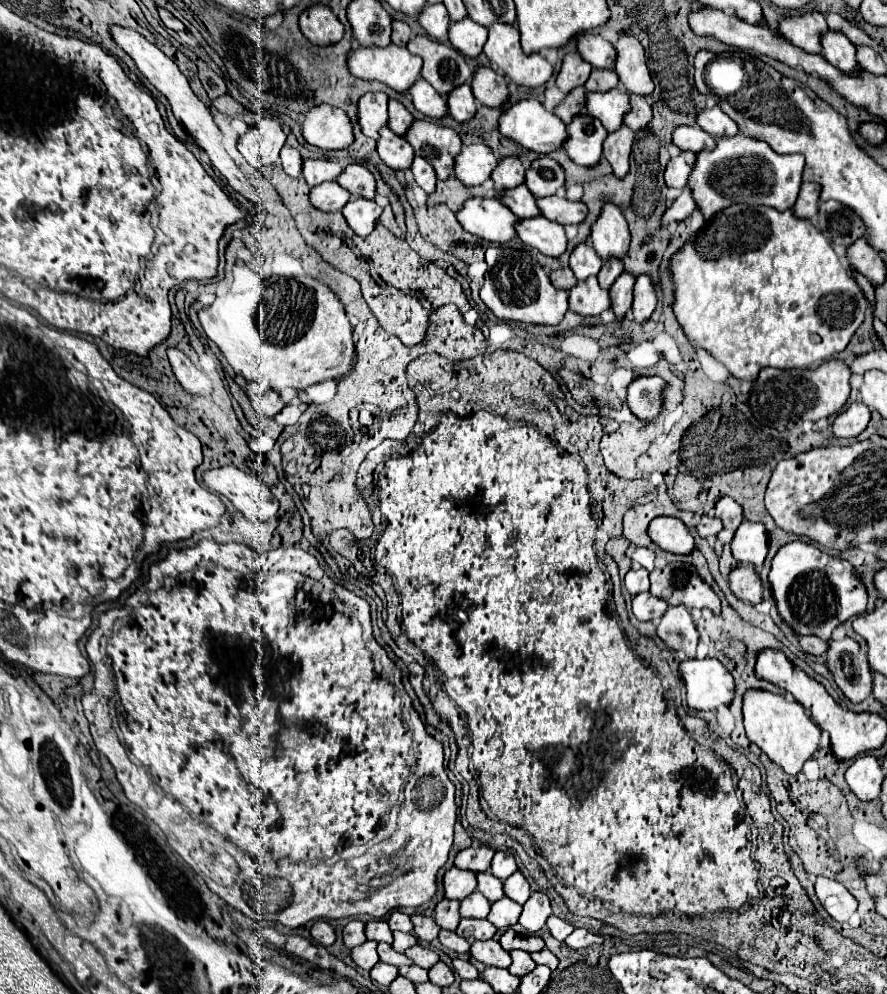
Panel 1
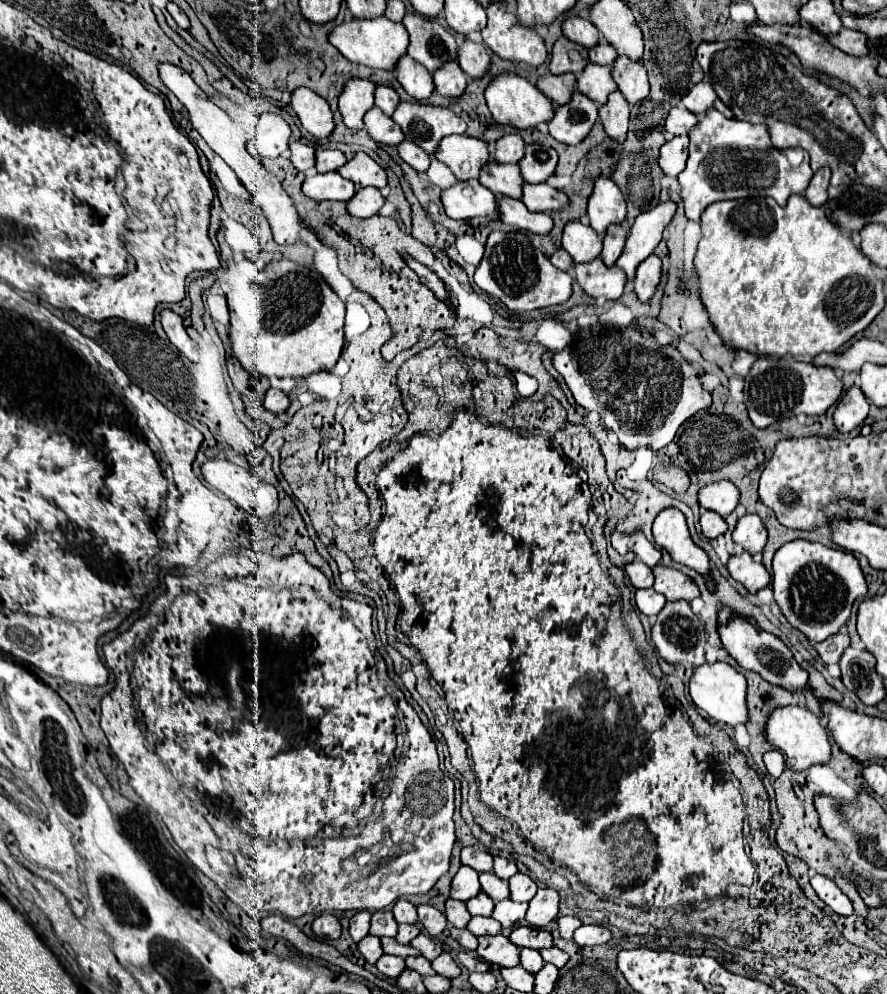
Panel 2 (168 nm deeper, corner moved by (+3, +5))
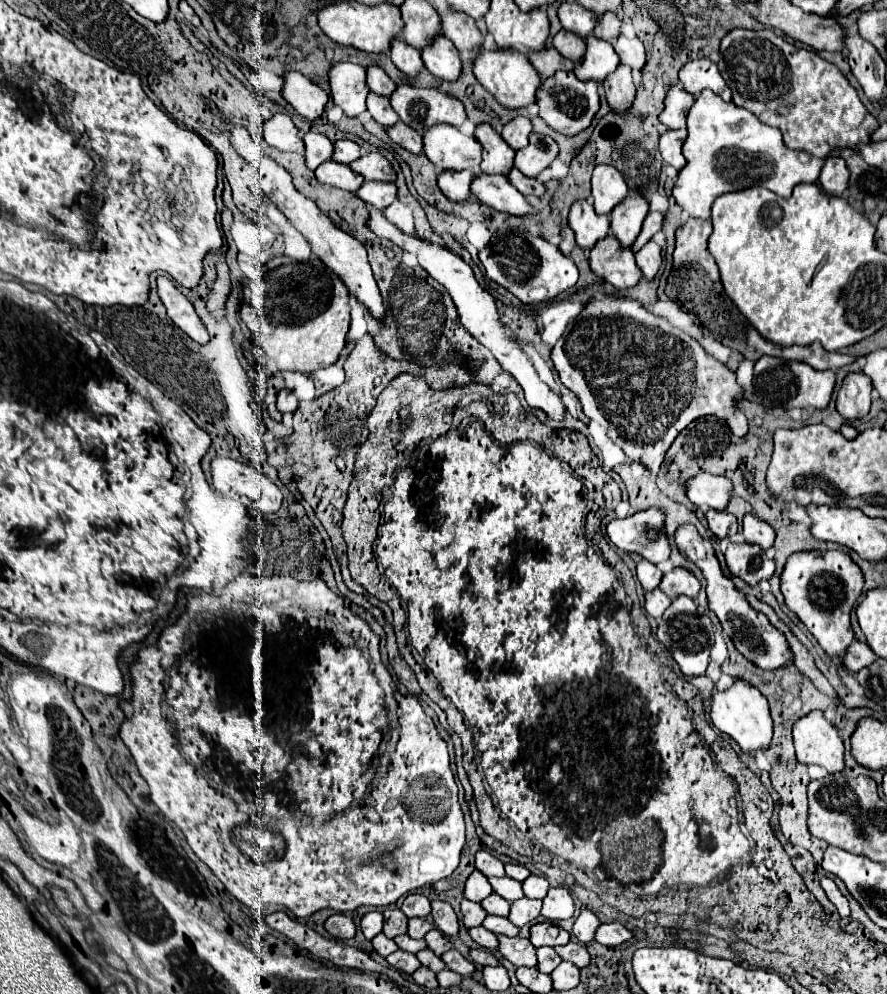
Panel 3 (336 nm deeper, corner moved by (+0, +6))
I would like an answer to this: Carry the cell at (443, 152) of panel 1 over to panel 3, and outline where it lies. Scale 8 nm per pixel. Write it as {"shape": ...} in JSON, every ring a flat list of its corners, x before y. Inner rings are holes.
{"shape":[[407,84,397,86,395,94,391,94,391,106,399,118,417,132,423,132,439,122,461,126,467,120,465,106,453,94,437,88,417,88]]}

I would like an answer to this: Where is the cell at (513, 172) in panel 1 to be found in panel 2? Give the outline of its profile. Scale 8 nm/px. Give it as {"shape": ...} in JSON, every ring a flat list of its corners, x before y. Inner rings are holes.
{"shape":[[504,135,496,141,496,163,518,163,524,157,524,141,520,135]]}

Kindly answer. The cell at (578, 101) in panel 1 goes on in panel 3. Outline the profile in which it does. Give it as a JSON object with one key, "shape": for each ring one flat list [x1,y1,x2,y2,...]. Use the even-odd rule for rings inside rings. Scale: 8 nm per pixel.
{"shape":[[545,46,543,50,529,52,529,62,539,72,541,78,549,78,557,70,573,70,573,66,575,66,571,60,563,58,553,46]]}

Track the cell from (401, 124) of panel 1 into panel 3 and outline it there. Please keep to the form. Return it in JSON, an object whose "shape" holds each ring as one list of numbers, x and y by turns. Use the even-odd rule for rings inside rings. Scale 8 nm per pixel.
{"shape":[[367,66,367,86,371,92,381,96,391,96,395,90,395,82,385,74,381,66]]}

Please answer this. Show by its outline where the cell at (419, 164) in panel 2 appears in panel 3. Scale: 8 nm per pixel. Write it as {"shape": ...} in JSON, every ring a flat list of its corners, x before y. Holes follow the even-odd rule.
{"shape":[[397,122,397,126,387,126,385,132,389,134,389,138,393,142,397,142,399,146,407,148,413,154,419,154,423,150,423,140,421,134,417,130,411,130,411,126,407,126,405,122]]}

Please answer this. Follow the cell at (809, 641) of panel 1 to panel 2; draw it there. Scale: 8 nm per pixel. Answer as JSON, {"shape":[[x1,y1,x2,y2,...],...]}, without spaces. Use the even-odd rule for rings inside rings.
{"shape":[[836,633,836,635,830,635,830,637,828,637,826,641,822,641,822,643,816,643,814,649,818,651,818,655,820,655,820,659,822,659,824,663,838,663,842,651,844,651,848,645,850,645,850,637]]}

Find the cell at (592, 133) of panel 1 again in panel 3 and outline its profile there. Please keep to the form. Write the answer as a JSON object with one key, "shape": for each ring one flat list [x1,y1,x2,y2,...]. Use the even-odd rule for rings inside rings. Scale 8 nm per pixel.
{"shape":[[565,70,555,72,551,78,541,80,539,90,537,90,537,106,539,106,539,116,545,120,549,128,561,134,573,136,585,130,599,110,597,82,583,82,575,78,573,72,565,72]]}

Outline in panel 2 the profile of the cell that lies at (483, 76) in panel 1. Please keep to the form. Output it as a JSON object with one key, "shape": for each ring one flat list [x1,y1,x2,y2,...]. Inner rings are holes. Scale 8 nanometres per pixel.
{"shape":[[466,39,458,49,458,65,470,79,482,79,490,67,490,53,486,45]]}

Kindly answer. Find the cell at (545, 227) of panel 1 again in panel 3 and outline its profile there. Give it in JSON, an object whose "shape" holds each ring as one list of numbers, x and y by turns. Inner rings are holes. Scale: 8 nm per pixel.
{"shape":[[477,172,475,182,471,184,471,192,479,202,495,210,501,210,513,216,535,214,535,208,527,202,527,198,519,194,519,190,515,190,515,186,507,182,507,178,499,178,497,174]]}

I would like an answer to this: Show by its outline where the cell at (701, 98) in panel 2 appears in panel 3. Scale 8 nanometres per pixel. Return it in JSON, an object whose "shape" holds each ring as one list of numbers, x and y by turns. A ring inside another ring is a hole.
{"shape":[[697,58,687,62,679,70,679,80,689,94,699,94,701,90,709,88,715,94,719,94,723,100,727,102,731,100,731,90,723,80,723,76,719,74,717,64,711,58]]}

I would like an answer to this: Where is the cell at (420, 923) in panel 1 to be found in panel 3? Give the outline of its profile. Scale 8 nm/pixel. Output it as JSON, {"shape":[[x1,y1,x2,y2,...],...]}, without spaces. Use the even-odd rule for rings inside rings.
{"shape":[[435,900,433,902,431,920,433,920,435,928,439,928,445,936,457,936,459,920,457,920,455,910,447,902,443,902,443,900]]}

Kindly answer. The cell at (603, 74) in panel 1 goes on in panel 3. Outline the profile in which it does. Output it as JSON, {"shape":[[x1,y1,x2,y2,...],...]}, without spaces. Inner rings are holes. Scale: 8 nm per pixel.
{"shape":[[603,14,603,16,599,18,593,34,595,34,597,38,603,38,603,40,607,40,607,42,613,44,613,42,617,40,617,36,619,36,619,26,621,26,619,14]]}

